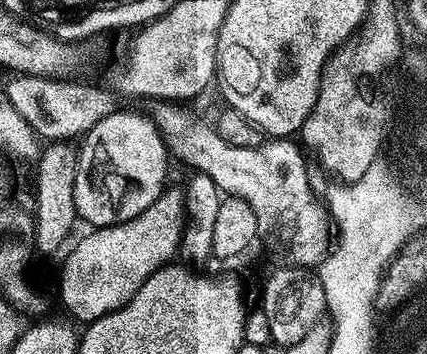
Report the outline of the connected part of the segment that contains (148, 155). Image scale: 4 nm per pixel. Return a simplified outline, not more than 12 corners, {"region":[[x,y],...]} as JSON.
{"region":[[149,115],[81,141],[76,210],[94,228],[136,218],[167,187]]}

